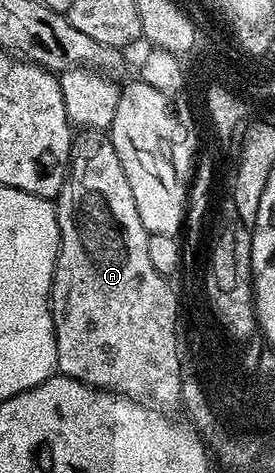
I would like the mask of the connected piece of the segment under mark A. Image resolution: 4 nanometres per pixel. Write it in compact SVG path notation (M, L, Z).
M92 128L78 133L73 139L73 153L69 156L69 172L65 175L65 183L55 199L57 219L61 229L61 247L57 253L57 267L53 273L53 327L57 337L57 369L66 378L75 378L95 386L100 390L111 390L130 398L148 400L155 404L158 397L170 398L177 392L177 363L174 358L173 331L179 326L177 320L177 298L169 287L170 279L161 274L151 264L151 255L147 252L147 240L150 233L143 220L139 220L139 208L135 208L135 196L131 193L131 184L127 184L127 172L123 172L123 164L119 160L119 152L115 152L115 144L108 133Z

